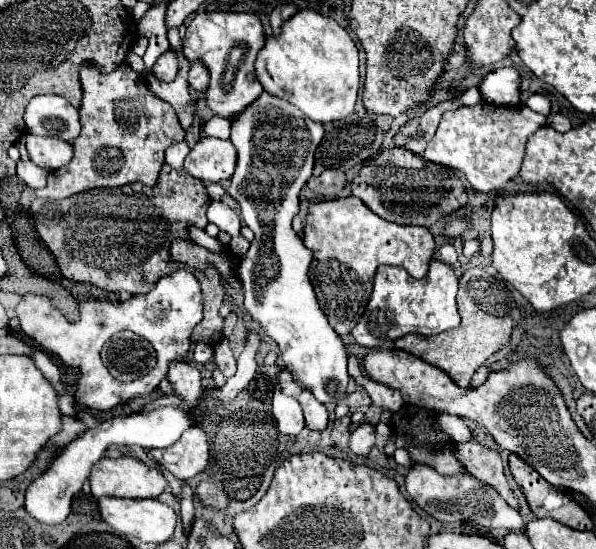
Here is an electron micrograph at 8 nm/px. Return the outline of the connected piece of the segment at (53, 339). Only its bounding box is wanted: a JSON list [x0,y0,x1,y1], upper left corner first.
[16,270,202,412]

